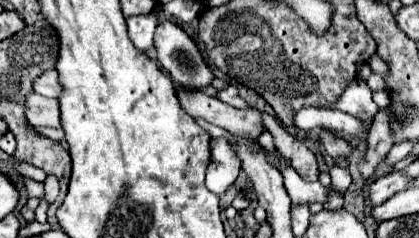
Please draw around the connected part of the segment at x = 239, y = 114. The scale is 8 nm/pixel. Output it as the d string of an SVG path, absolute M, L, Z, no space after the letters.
M177 86L177 96L187 114L193 118L203 118L211 124L217 124L233 134L247 134L257 138L263 130L259 110L249 108L249 110L237 110L219 98L207 96L203 90L181 90Z

